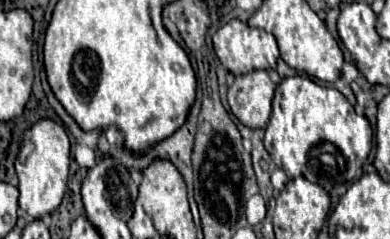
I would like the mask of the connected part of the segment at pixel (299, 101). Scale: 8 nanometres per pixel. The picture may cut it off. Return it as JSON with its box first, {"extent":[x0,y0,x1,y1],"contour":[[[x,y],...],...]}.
{"extent":[264,76,372,188],"contour":[[[292,76],[284,78],[275,90],[272,100],[272,116],[265,129],[264,146],[277,165],[282,167],[288,178],[302,174],[310,182],[316,182],[324,188],[338,184],[350,184],[356,172],[366,162],[372,150],[372,130],[364,116],[358,116],[352,104],[336,88],[324,88],[314,84],[310,78]]]}

